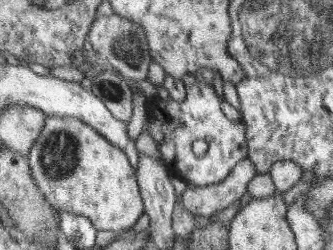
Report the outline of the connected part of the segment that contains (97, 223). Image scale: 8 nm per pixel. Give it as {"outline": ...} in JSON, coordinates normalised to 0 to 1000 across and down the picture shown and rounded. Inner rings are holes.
{"outline":[[[141,460],[135,508],[81,632],[108,740],[159,836],[258,868],[291,924],[381,932],[435,848],[408,672],[387,644],[384,616],[231,472]]]}

